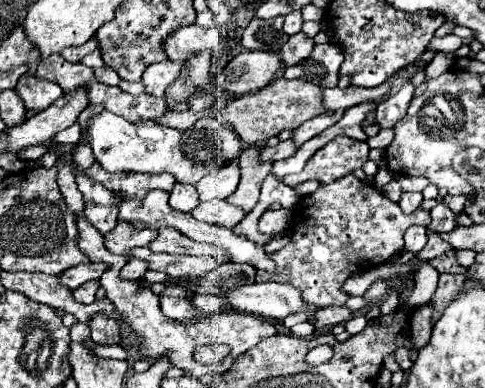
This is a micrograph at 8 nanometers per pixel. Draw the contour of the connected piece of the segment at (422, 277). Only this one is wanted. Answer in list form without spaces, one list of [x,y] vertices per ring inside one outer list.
[[[426,264],[426,266],[422,266],[422,268],[416,270],[414,288],[404,296],[404,308],[406,308],[406,312],[412,312],[414,308],[430,302],[430,298],[436,292],[438,276],[440,274],[430,264]]]

